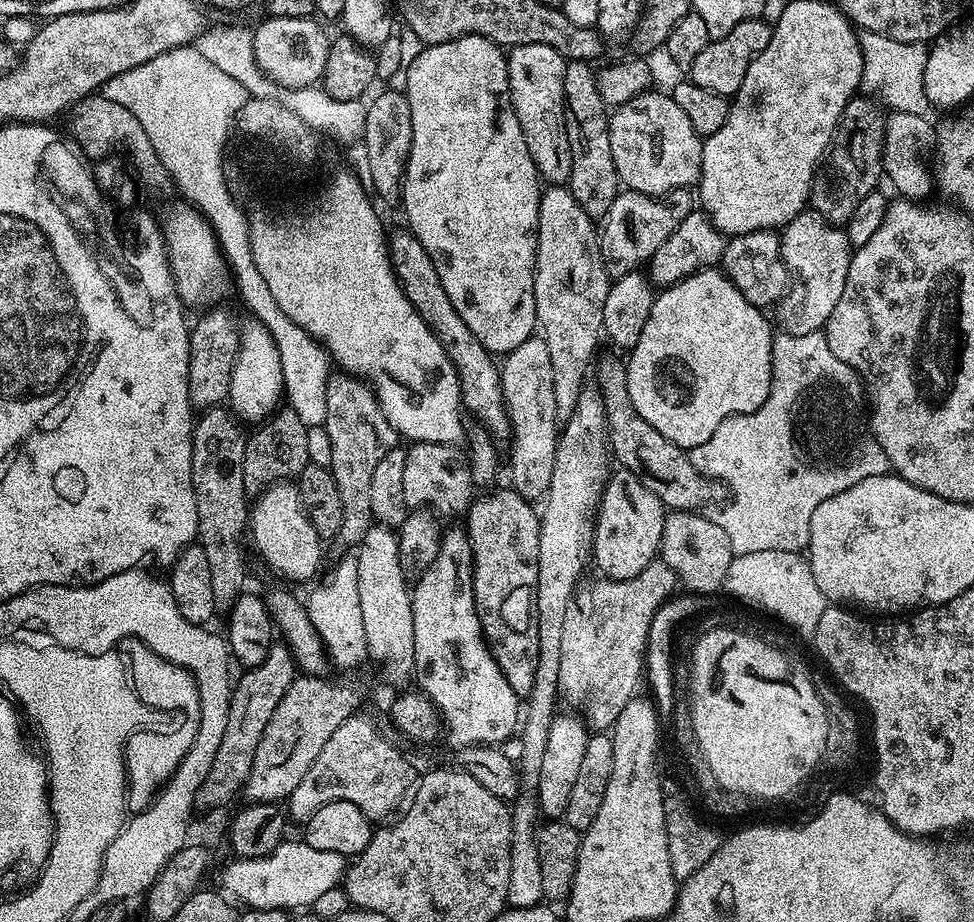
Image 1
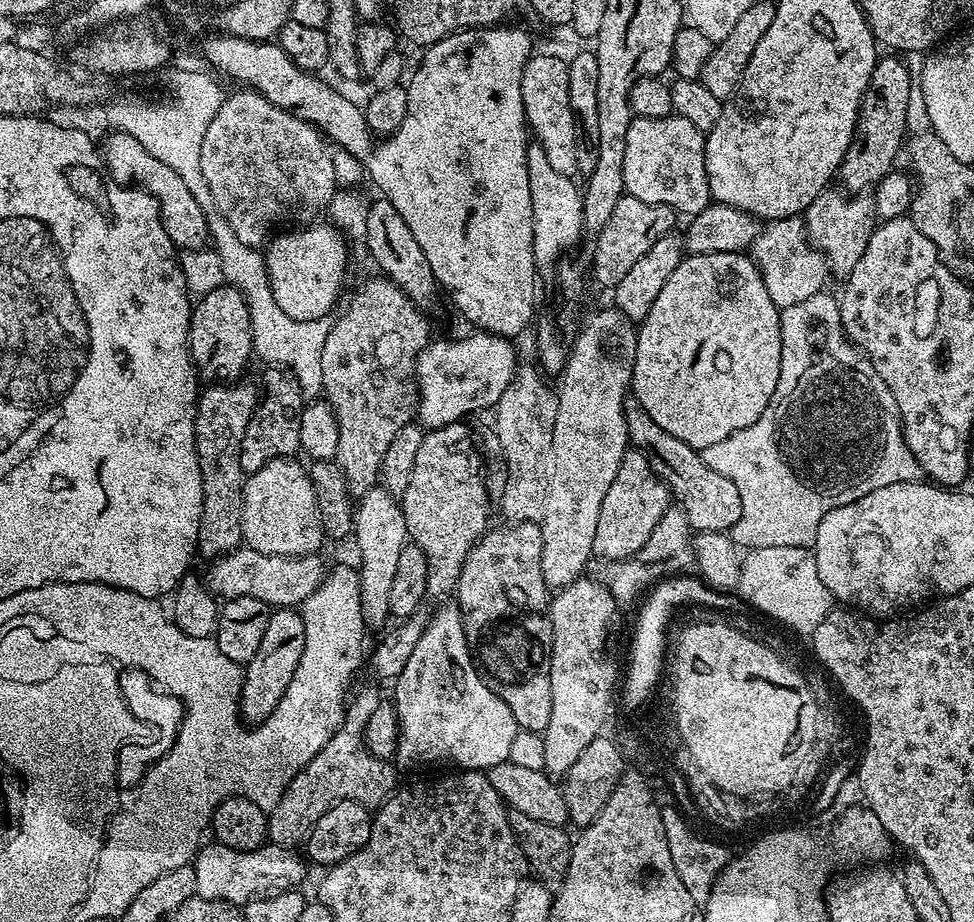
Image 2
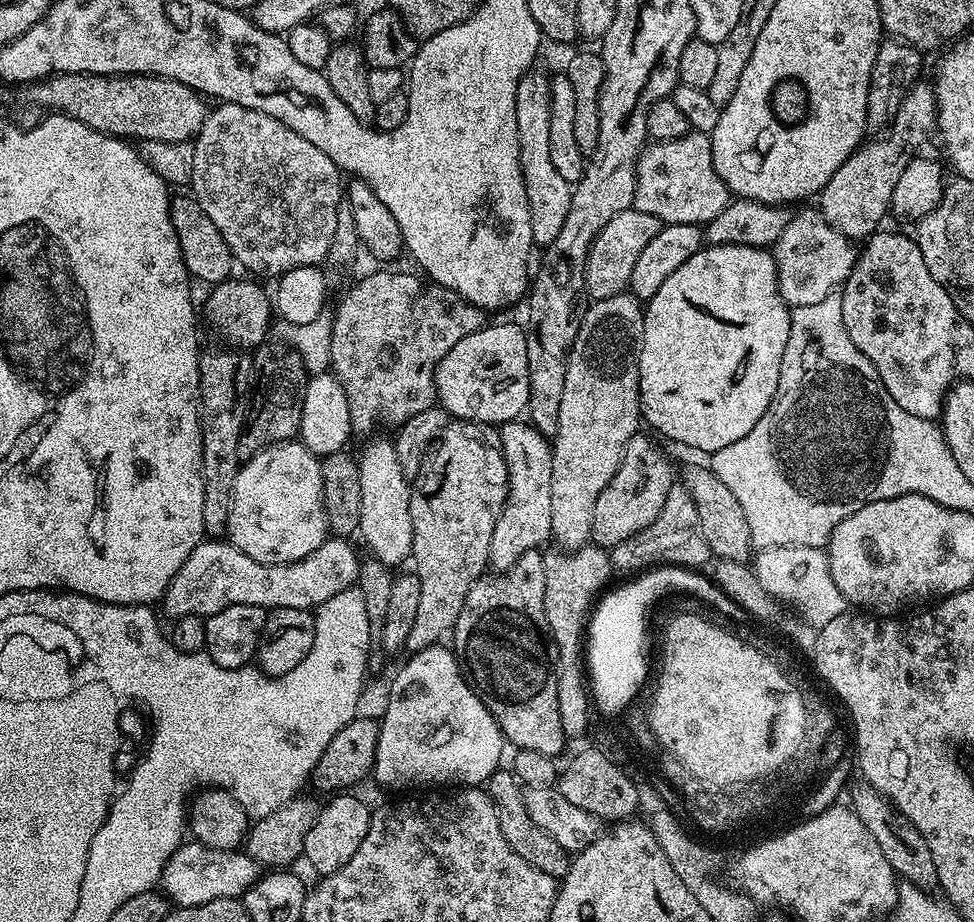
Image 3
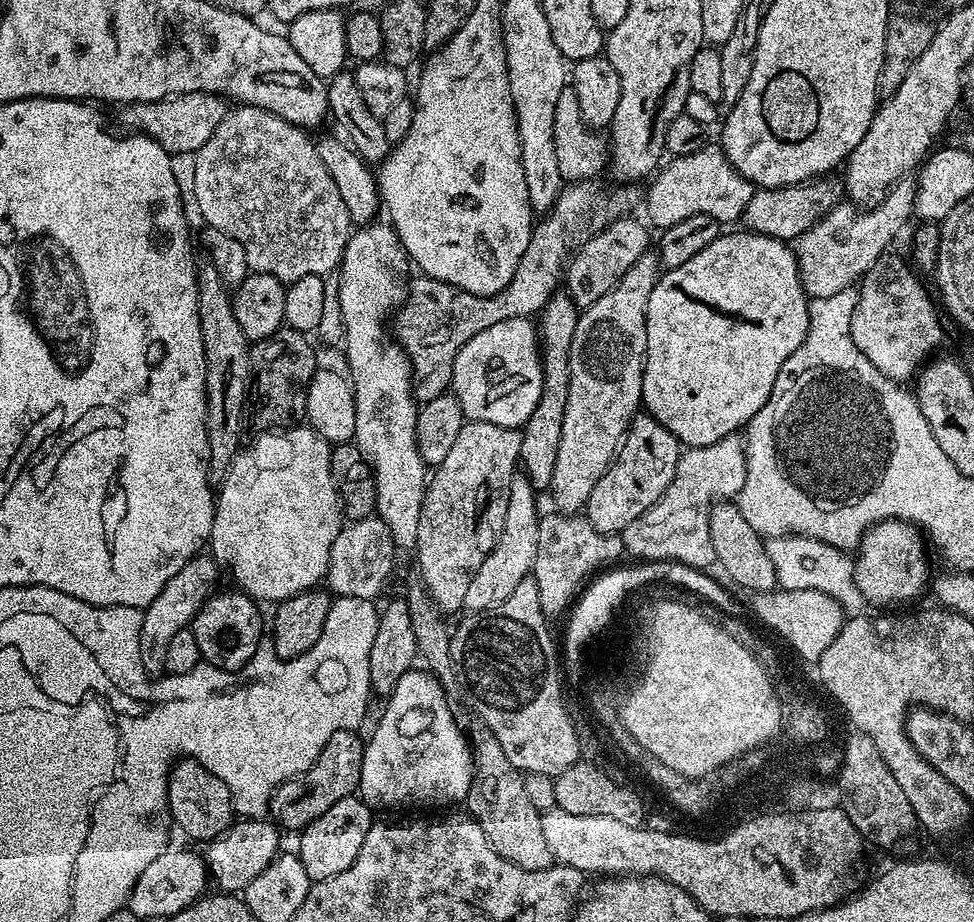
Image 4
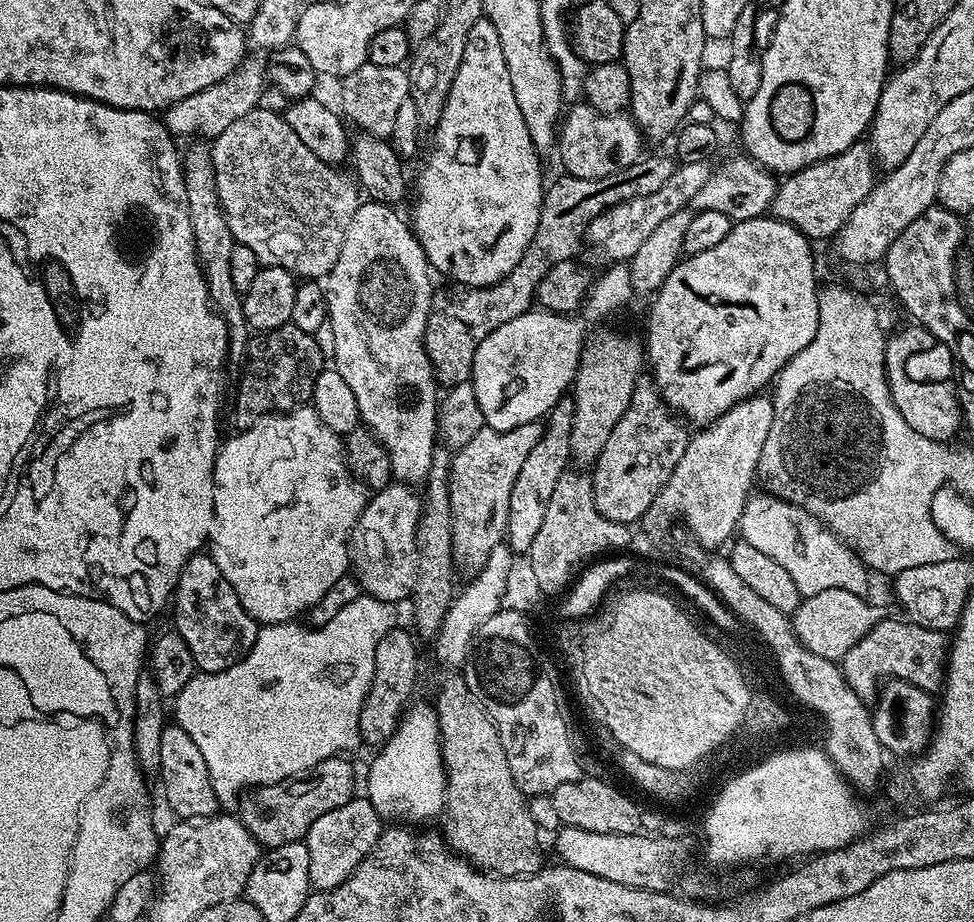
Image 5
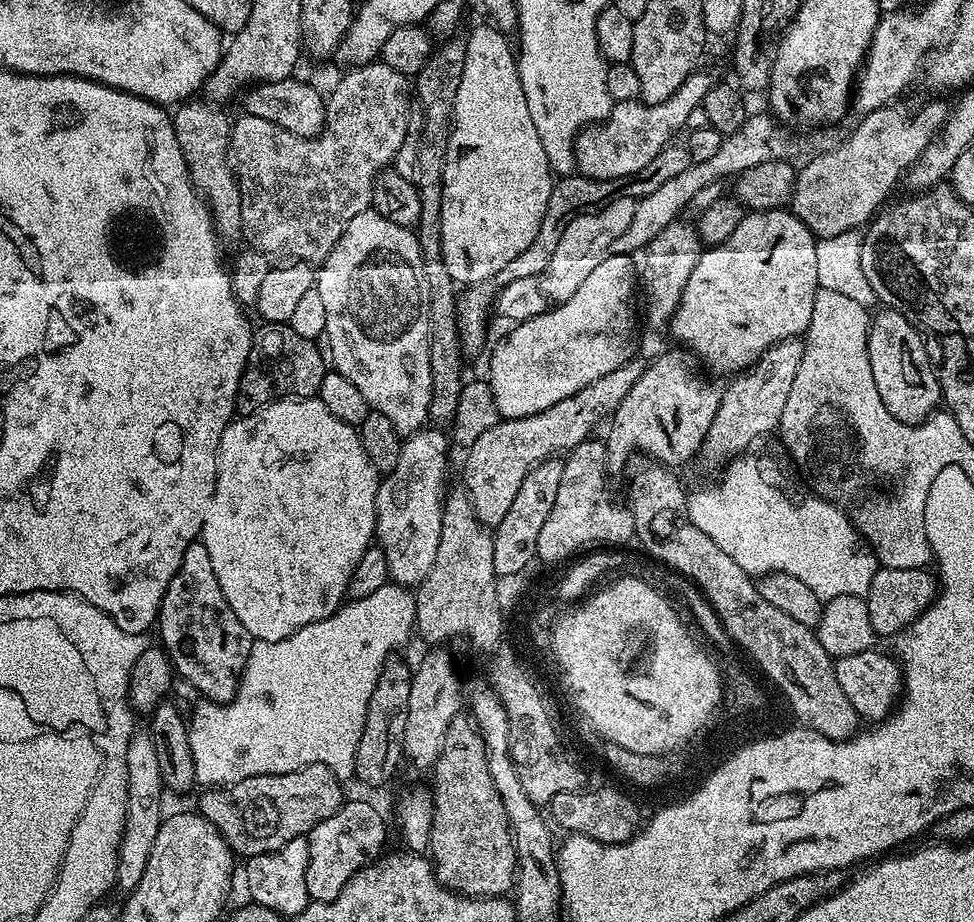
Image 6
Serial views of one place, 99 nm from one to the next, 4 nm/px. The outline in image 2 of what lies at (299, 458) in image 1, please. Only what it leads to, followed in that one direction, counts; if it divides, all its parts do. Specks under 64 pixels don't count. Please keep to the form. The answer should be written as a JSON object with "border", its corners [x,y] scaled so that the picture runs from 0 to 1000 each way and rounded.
{"border":[[[275,397],[271,403],[271,425],[266,426],[263,444],[259,446],[257,462],[248,471],[246,504],[252,514],[269,510],[282,499],[303,496],[308,486],[308,450],[312,447],[314,431],[300,403],[286,397]]]}

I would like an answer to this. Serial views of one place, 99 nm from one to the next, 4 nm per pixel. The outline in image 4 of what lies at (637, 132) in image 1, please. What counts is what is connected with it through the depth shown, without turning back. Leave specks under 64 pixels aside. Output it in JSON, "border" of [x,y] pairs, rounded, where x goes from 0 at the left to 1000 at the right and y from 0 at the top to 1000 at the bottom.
{"border":[[[724,154],[721,163],[713,163],[713,167],[689,170],[668,192],[665,202],[664,238],[670,244],[674,242],[678,249],[692,245],[692,241],[700,241],[700,236],[713,236],[713,232],[729,232],[729,236],[738,239],[740,244],[751,244],[747,243],[751,239],[759,240],[763,235],[774,207],[773,200],[754,184],[742,159],[735,154]]]}

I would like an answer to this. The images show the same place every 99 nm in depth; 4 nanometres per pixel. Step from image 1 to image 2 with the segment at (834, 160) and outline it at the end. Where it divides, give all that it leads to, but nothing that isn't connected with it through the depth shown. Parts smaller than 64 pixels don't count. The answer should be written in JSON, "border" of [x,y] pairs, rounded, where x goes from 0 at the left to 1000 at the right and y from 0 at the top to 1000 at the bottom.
{"border":[[[908,59],[900,64],[897,76],[893,80],[891,95],[887,99],[887,105],[883,112],[883,123],[879,129],[879,140],[875,146],[873,158],[862,177],[860,195],[863,195],[866,207],[871,210],[887,210],[898,205],[899,200],[914,185],[917,185],[920,168],[925,168],[930,156],[932,138],[932,113],[936,110],[938,99],[938,78],[927,69],[925,62],[920,59]]]}

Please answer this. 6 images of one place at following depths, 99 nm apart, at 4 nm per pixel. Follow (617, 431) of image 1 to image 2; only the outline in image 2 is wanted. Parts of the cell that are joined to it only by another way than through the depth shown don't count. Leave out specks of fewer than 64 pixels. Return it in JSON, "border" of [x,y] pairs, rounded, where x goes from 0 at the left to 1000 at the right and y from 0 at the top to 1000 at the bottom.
{"border":[[[652,432],[641,435],[641,452],[646,483],[658,490],[663,501],[667,501],[667,510],[671,510],[674,517],[686,528],[687,539],[704,557],[711,575],[716,578],[746,578],[759,566],[762,562],[762,536],[758,536],[758,527],[754,527],[745,514],[729,510],[716,487],[700,479],[700,475],[692,475],[692,471],[684,471],[684,466],[680,466],[680,462],[661,447]]]}

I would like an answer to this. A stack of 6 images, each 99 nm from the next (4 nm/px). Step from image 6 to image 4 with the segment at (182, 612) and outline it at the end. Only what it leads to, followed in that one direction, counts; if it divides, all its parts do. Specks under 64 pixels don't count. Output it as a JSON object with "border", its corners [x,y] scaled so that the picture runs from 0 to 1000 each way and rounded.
{"border":[[[245,640],[226,642],[214,648],[195,678],[199,692],[203,692],[203,705],[213,719],[234,729],[247,725],[263,708],[273,685],[273,672],[267,669],[268,656]]]}

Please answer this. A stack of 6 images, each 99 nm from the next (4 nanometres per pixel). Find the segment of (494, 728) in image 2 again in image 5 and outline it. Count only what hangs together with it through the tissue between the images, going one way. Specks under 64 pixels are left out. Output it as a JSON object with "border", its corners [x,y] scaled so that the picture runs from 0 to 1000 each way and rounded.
{"border":[[[443,762],[427,764],[411,778],[405,796],[389,808],[386,821],[378,833],[376,867],[388,879],[391,890],[407,896],[431,896],[434,889],[444,889],[456,880],[458,839],[452,812],[452,793],[448,769]]]}

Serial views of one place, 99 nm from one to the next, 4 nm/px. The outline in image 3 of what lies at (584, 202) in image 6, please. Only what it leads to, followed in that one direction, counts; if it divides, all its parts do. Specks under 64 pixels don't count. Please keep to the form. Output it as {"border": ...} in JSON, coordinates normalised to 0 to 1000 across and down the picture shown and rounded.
{"border":[[[382,295],[379,299],[372,300],[350,323],[349,332],[345,338],[343,337],[343,342],[341,343],[341,361],[339,362],[339,388],[341,389],[341,394],[339,396],[339,403],[340,407],[345,407],[342,408],[344,415],[349,416],[351,423],[355,425],[355,436],[359,438],[361,467],[367,474],[384,467],[389,460],[410,462],[417,459],[425,449],[433,449],[433,445],[441,445],[449,437],[448,399],[454,393],[454,388],[458,388],[458,384],[462,380],[466,380],[466,375],[470,375],[470,371],[474,371],[474,367],[478,367],[478,362],[489,360],[492,356],[498,355],[498,339],[494,335],[487,333],[483,328],[475,325],[466,313],[459,312],[453,308],[436,307],[430,298],[427,299],[422,299],[419,295]]]}

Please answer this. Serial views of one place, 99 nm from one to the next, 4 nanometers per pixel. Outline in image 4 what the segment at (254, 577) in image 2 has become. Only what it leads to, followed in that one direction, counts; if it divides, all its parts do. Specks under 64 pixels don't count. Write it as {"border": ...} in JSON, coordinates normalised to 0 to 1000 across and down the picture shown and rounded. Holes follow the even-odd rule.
{"border":[[[383,557],[354,567],[350,572],[347,584],[343,584],[343,592],[339,597],[335,638],[342,648],[358,646],[385,652],[386,646],[394,642],[402,619],[407,616],[409,595],[396,566]],[[209,601],[202,602],[200,607],[195,607],[191,614],[187,614],[187,618],[183,618],[183,623],[179,623],[179,627],[175,627],[175,631],[166,636],[166,644],[162,644],[162,649],[158,649],[158,653],[154,653],[154,657],[147,661],[144,713],[148,730],[152,735],[164,735],[169,732],[168,719],[170,705],[175,702],[175,692],[179,692],[183,683],[196,678],[205,658],[210,655],[215,646],[219,645],[223,637],[221,636],[222,628],[225,627],[227,617],[221,606],[210,603]]]}

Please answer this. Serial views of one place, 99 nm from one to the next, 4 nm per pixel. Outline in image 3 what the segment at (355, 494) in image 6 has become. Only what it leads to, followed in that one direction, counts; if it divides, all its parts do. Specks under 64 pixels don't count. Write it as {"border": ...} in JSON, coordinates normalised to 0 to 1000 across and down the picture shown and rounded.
{"border":[[[296,477],[293,482],[279,482],[261,492],[256,499],[249,500],[246,513],[242,515],[232,586],[244,597],[248,597],[248,601],[257,601],[261,610],[270,612],[306,610],[322,601],[322,597],[326,597],[326,592],[331,592],[331,588],[338,585],[337,563],[331,536],[330,496],[317,483],[316,487],[314,483],[308,480]]]}

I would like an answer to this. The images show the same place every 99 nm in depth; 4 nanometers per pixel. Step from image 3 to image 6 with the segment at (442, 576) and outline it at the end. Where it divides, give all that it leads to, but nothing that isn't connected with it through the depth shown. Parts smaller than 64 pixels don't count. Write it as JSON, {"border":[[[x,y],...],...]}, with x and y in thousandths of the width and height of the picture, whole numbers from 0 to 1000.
{"border":[[[657,388],[647,389],[634,401],[626,401],[614,410],[614,414],[593,423],[593,427],[585,427],[585,432],[577,432],[577,436],[569,436],[569,440],[540,453],[514,453],[499,466],[499,471],[492,473],[491,479],[479,487],[480,500],[476,503],[474,528],[480,535],[494,568],[508,570],[520,562],[520,553],[524,553],[524,544],[528,544],[532,537],[536,518],[544,514],[548,504],[582,492],[589,484],[605,476],[609,472],[608,463],[619,451],[620,454],[627,452],[643,427],[647,427],[647,421],[655,414],[662,398],[662,392],[657,392]]]}

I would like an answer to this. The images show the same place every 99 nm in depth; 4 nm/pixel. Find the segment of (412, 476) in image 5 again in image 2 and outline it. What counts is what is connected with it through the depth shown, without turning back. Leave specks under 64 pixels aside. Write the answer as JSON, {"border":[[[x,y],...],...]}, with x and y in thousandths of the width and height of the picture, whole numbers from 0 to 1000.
{"border":[[[393,527],[381,529],[368,544],[368,550],[363,555],[363,587],[366,594],[370,598],[370,652],[372,653],[372,670],[379,682],[390,681],[397,672],[400,672],[400,634],[405,628],[405,621],[409,614],[409,604],[413,602],[415,591],[419,586],[417,575],[417,562],[411,551],[408,539],[399,536]]]}

